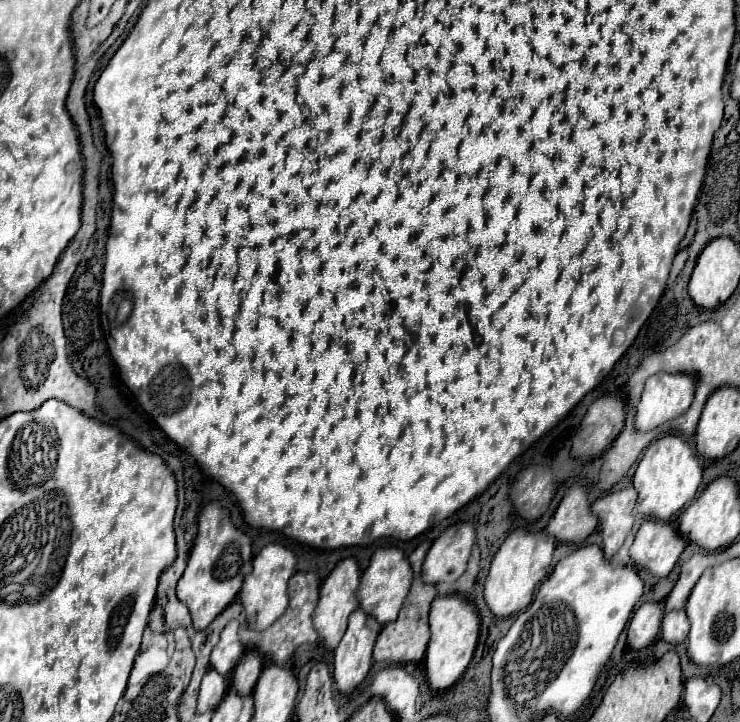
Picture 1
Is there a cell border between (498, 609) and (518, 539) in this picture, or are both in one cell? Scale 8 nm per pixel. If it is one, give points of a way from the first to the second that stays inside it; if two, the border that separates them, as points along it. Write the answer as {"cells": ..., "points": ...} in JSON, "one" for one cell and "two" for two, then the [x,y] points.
{"cells":"one","points":[[523,570]]}

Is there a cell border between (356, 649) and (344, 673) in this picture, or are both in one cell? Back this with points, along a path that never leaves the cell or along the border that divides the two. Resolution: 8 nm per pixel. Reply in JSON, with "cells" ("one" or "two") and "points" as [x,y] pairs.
{"cells":"one","points":[[351,662]]}

